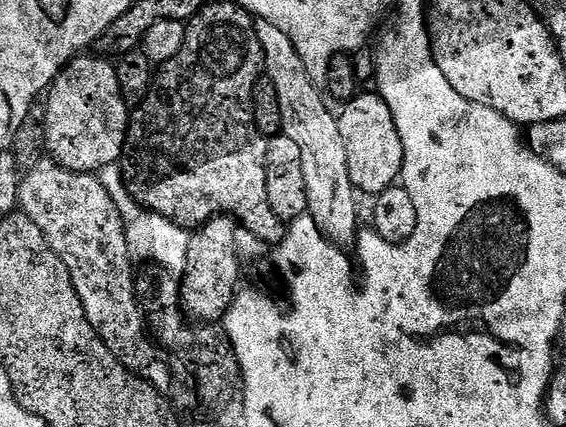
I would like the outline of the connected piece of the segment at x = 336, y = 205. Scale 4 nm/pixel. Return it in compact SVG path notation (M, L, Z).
M262 18L256 19L256 24L259 44L265 57L264 73L275 84L275 92L279 92L281 129L288 138L295 140L303 155L303 180L307 180L309 201L307 214L313 218L322 234L335 245L352 247L359 231L358 195L351 184L351 172L347 168L347 148L343 145L343 136L339 136L338 115L329 111L330 103L313 83L311 76L307 76L307 68L303 68L303 60L299 52L295 52L295 44L291 44L291 40L284 32L279 32L275 24Z

